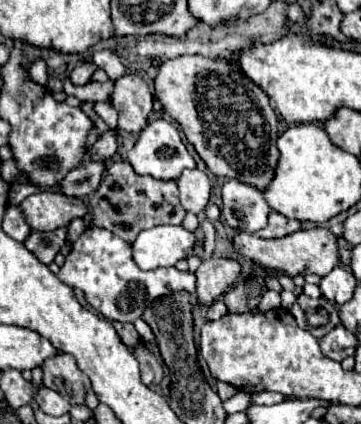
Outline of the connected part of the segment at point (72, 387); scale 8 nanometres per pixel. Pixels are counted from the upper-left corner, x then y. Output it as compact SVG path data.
M61 353L43 363L43 383L69 399L71 405L83 405L91 389L89 377L79 371L75 357Z

